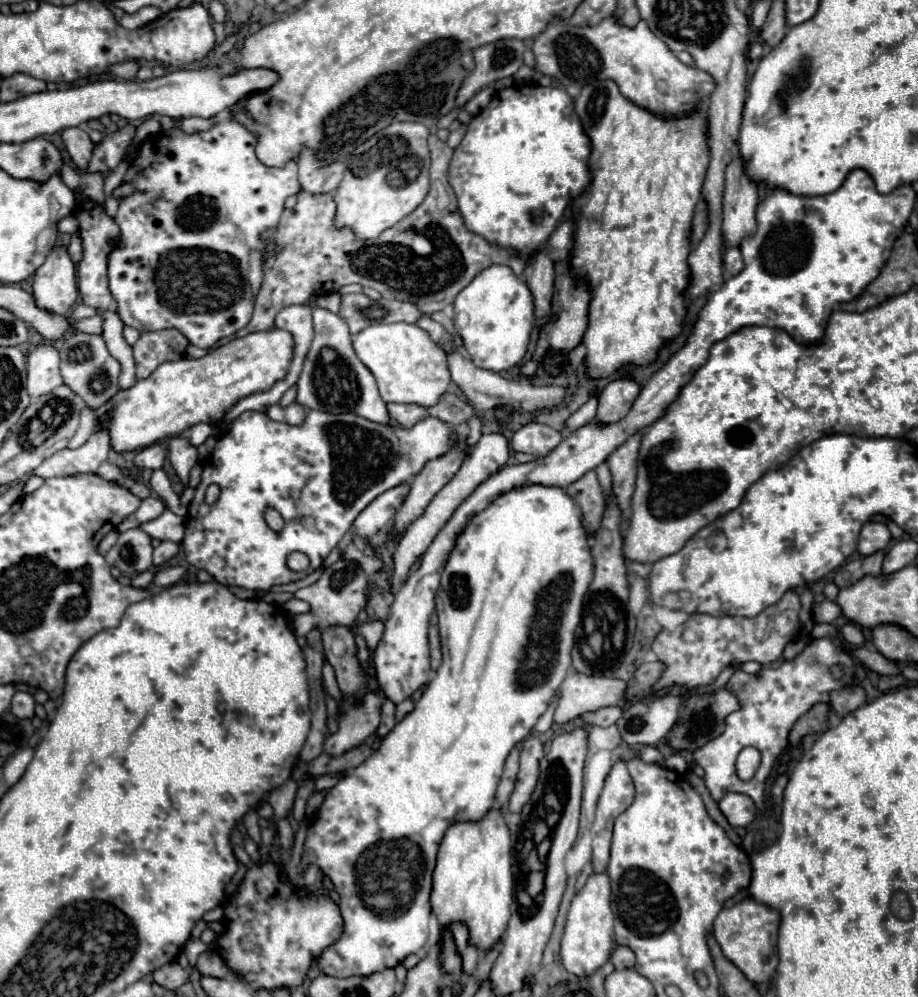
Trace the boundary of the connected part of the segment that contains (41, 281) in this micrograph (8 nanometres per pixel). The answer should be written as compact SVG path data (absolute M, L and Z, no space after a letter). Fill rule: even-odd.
M66 246L52 248L46 262L33 275L33 296L39 308L68 316L78 298L76 266Z

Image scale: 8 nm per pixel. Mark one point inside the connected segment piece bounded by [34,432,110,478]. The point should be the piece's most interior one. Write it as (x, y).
(85, 460)

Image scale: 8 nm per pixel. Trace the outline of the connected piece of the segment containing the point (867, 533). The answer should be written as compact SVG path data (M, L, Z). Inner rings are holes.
M866 522L860 530L860 540L858 540L858 552L864 554L874 554L876 550L888 548L892 536L886 524L882 522Z

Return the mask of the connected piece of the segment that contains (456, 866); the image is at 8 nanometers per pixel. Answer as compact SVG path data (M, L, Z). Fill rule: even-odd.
M492 806L486 816L476 822L454 822L444 834L438 850L430 902L444 934L442 962L448 974L460 976L460 956L456 954L456 948L452 946L452 936L448 934L450 922L462 920L470 928L472 944L480 950L490 948L496 940L502 938L506 930L514 890L510 864L512 844L510 830L506 826L500 806Z

